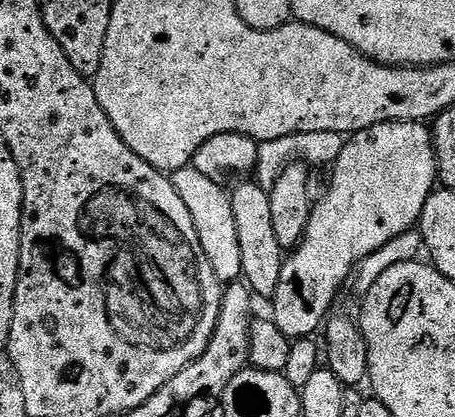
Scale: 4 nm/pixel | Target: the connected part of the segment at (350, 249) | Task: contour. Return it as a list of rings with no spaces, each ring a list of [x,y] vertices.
[[[383,122],[382,124],[374,124],[362,132],[351,135],[351,137],[345,141],[342,152],[338,156],[338,160],[333,162],[330,167],[330,173],[332,173],[332,179],[328,182],[328,191],[321,196],[320,200],[318,198],[318,201],[313,205],[308,227],[299,245],[285,257],[284,267],[282,268],[282,280],[278,280],[276,294],[270,299],[270,306],[272,306],[272,314],[270,314],[271,321],[275,322],[276,326],[290,340],[315,335],[315,330],[318,329],[319,331],[321,327],[325,325],[326,319],[333,309],[331,306],[332,301],[336,298],[336,293],[343,288],[344,281],[346,281],[346,286],[349,279],[353,277],[358,264],[372,253],[378,252],[384,245],[389,244],[390,240],[394,240],[396,236],[402,236],[403,233],[411,231],[413,227],[419,223],[420,217],[422,216],[422,208],[426,208],[426,200],[433,194],[438,186],[436,150],[432,146],[431,129],[423,122]]]

